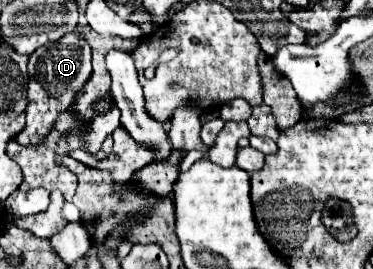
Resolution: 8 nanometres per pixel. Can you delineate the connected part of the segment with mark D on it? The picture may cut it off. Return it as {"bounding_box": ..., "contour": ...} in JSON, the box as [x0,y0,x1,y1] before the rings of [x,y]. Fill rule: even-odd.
{"bounding_box":[17,32,91,144],"contour":[[[73,32],[63,36],[57,42],[49,42],[47,46],[37,48],[29,56],[29,86],[27,86],[27,126],[21,134],[17,134],[17,142],[37,144],[43,140],[43,136],[49,132],[53,120],[69,110],[75,104],[75,98],[79,90],[85,86],[85,82],[91,78],[91,46],[87,40],[83,40],[81,34]]]}

